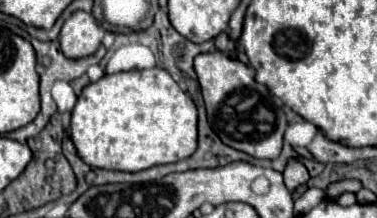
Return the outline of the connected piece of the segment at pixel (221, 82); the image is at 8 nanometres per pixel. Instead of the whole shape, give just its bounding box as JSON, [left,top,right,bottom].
[195,49,287,159]

